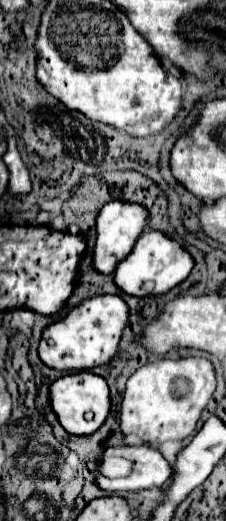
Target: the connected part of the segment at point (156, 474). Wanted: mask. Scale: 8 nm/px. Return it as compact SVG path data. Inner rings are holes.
M149 444L141 446L109 446L103 450L103 456L121 456L133 462L133 470L125 478L103 478L97 476L95 484L105 492L121 490L143 490L157 486L161 488L171 478L171 464L161 456L159 450Z

